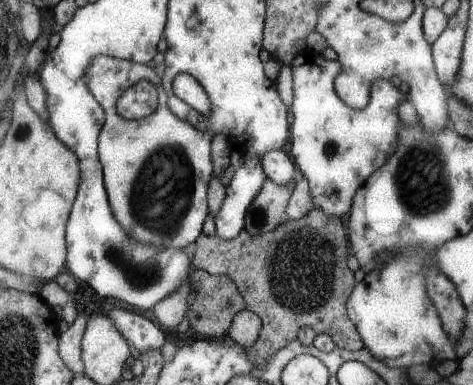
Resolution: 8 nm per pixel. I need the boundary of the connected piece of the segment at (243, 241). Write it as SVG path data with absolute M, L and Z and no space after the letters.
M313 207L307 214L300 216L297 220L283 220L283 222L279 223L273 231L263 233L262 235L252 235L244 228L238 232L237 236L234 236L233 239L229 240L223 240L217 235L210 237L205 233L202 233L194 240L191 247L191 266L193 269L202 270L203 272L212 275L223 274L231 277L231 280L234 280L234 283L238 287L238 291L242 294L242 299L246 303L245 309L256 314L260 318L262 327L260 328L258 339L251 346L246 347L246 352L248 353L250 360L254 361L254 364L257 367L263 367L263 363L265 363L270 356L273 356L277 349L283 348L291 341L294 341L299 327L311 327L316 335L325 332L325 334L329 334L329 336L335 336L336 347L347 349L348 351L358 351L363 348L364 342L354 327L354 323L350 320L349 314L346 312L347 300L349 300L350 292L355 288L355 278L353 278L353 274L351 274L351 270L347 268L347 262L345 262L345 260L347 260L347 237L348 236L345 236L345 228L343 228L343 224L341 224L341 219L339 217L328 215L320 208Z

